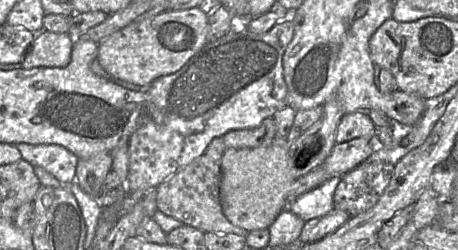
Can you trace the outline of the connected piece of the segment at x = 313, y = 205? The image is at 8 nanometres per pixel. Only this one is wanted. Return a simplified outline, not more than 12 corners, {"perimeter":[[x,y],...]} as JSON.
{"perimeter":[[341,176],[301,194],[286,209],[305,222],[334,209]]}

